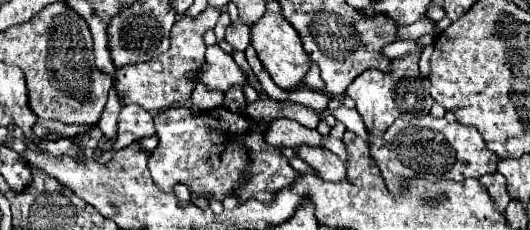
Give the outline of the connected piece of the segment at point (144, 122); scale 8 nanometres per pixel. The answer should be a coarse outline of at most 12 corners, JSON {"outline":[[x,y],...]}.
{"outline":[[137,105],[119,113],[119,135],[99,164],[133,141],[155,135],[153,115]]}

